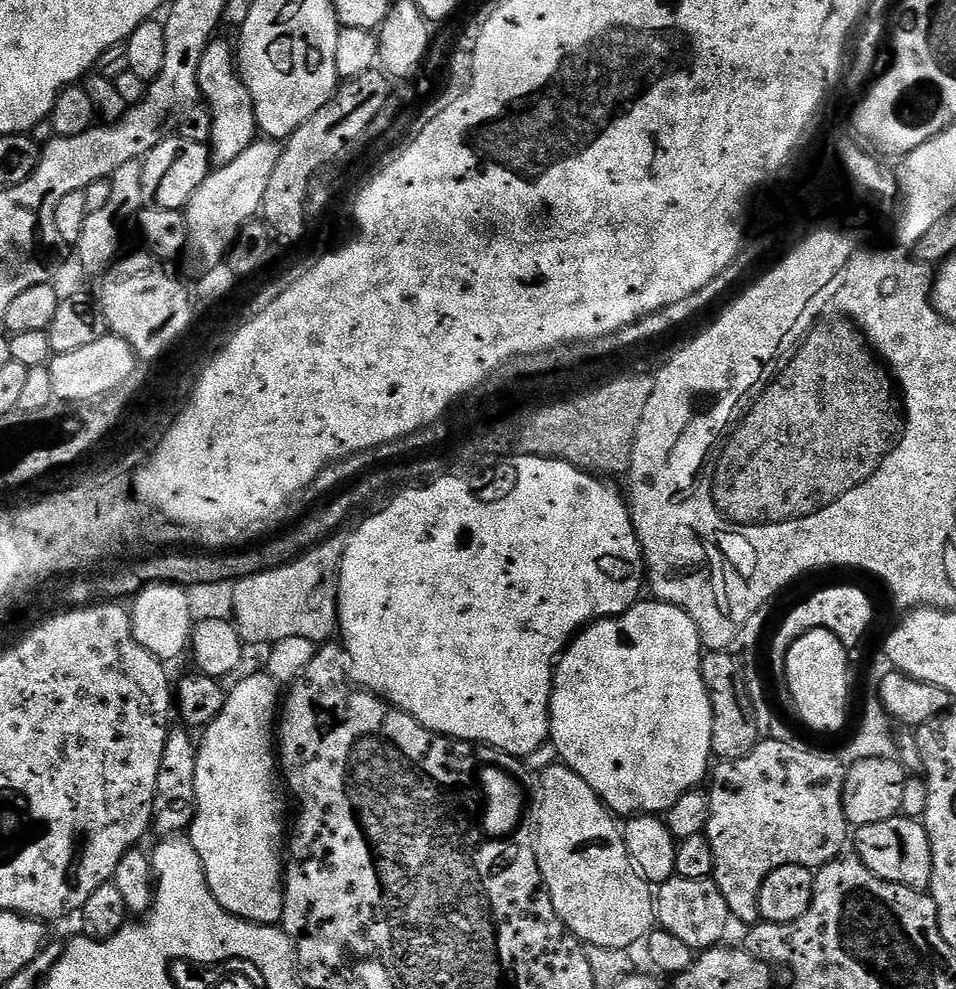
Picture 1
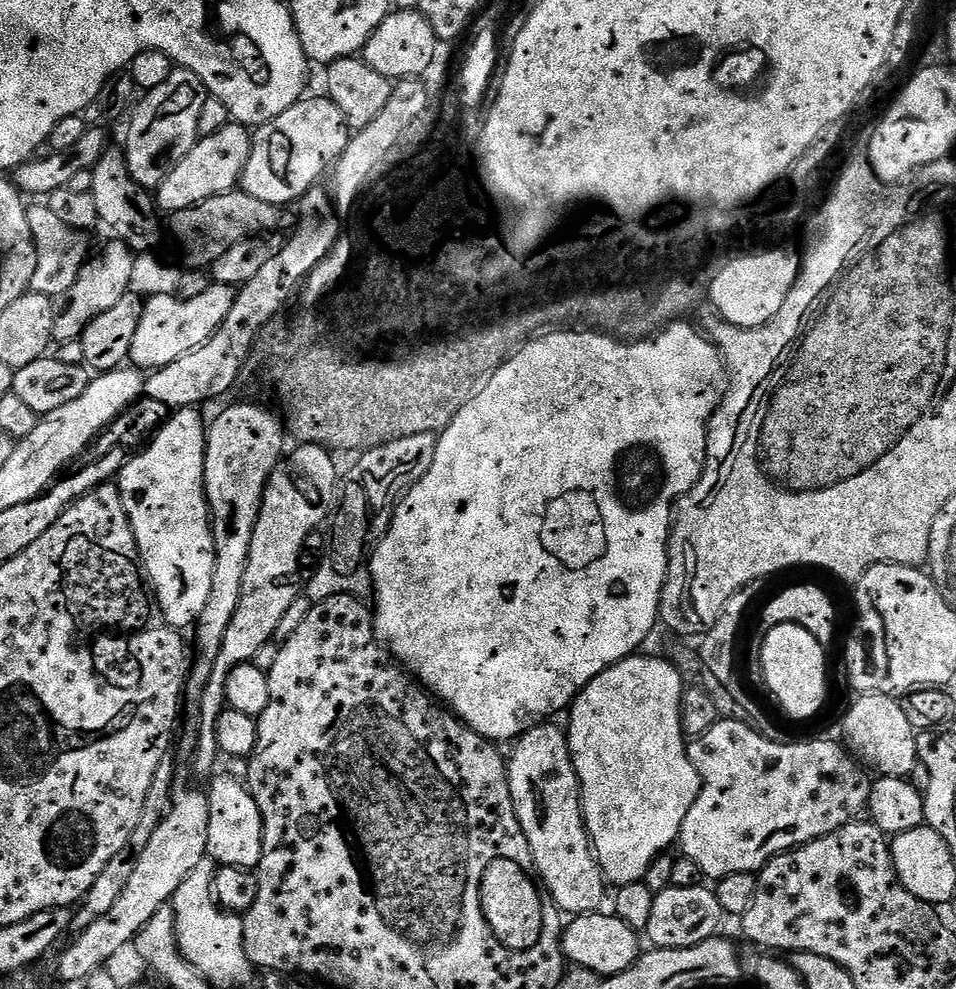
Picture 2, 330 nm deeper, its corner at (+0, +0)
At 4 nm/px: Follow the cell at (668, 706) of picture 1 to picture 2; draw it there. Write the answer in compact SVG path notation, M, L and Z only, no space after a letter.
M633 654L627 656L622 662L602 670L598 678L594 678L576 695L576 699L570 705L567 713L566 735L568 737L568 749L572 755L572 765L576 776L580 780L580 799L584 809L584 826L588 830L588 839L592 841L592 850L596 854L596 860L600 864L600 871L604 873L604 879L609 885L619 886L622 884L639 884L644 875L650 870L650 866L659 856L669 851L668 847L677 843L680 827L690 814L690 806L700 793L700 775L698 770L690 762L686 751L686 737L680 721L680 703L684 697L686 685L678 670L669 661L647 654Z

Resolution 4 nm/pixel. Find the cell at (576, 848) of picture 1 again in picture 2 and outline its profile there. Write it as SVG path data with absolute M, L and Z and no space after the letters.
M552 722L537 724L516 740L514 756L512 760L507 761L510 794L514 798L514 810L518 814L518 822L530 842L538 874L554 898L556 907L564 914L591 914L601 907L606 881L604 873L600 871L596 854L592 850L592 841L588 839L588 830L584 826L580 780L572 765L568 737L563 727L555 728L554 725Z

